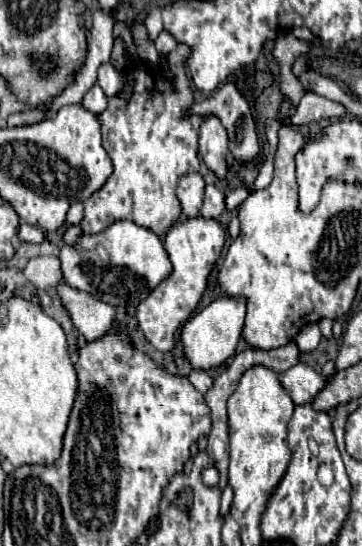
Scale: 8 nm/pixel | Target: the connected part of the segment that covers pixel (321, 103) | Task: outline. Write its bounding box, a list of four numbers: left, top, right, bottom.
[290,92,346,126]

